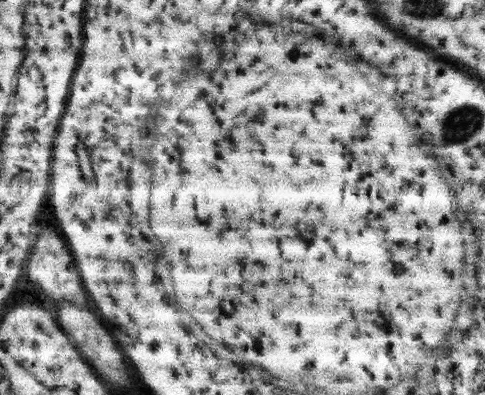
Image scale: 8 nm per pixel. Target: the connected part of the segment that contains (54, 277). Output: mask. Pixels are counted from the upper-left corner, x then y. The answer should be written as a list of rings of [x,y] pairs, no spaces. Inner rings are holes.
[[[51,227],[41,229],[41,233],[37,235],[37,243],[33,245],[29,261],[27,261],[27,279],[37,283],[39,285],[37,293],[43,293],[47,299],[53,299],[57,303],[71,301],[73,305],[81,307],[81,289],[79,289],[81,281],[77,277],[77,269],[73,265],[69,249]]]

